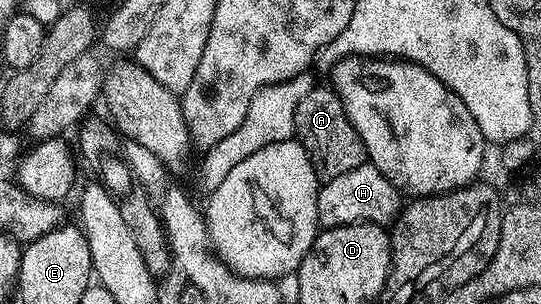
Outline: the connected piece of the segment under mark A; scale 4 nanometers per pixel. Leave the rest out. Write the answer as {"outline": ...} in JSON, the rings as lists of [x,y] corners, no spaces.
{"outline":[[[317,86],[309,90],[305,98],[301,98],[301,106],[297,106],[295,136],[309,154],[320,181],[341,178],[341,174],[349,174],[349,170],[361,166],[367,160],[365,146],[357,130],[353,130],[353,122],[349,122],[341,98],[327,86]]]}

